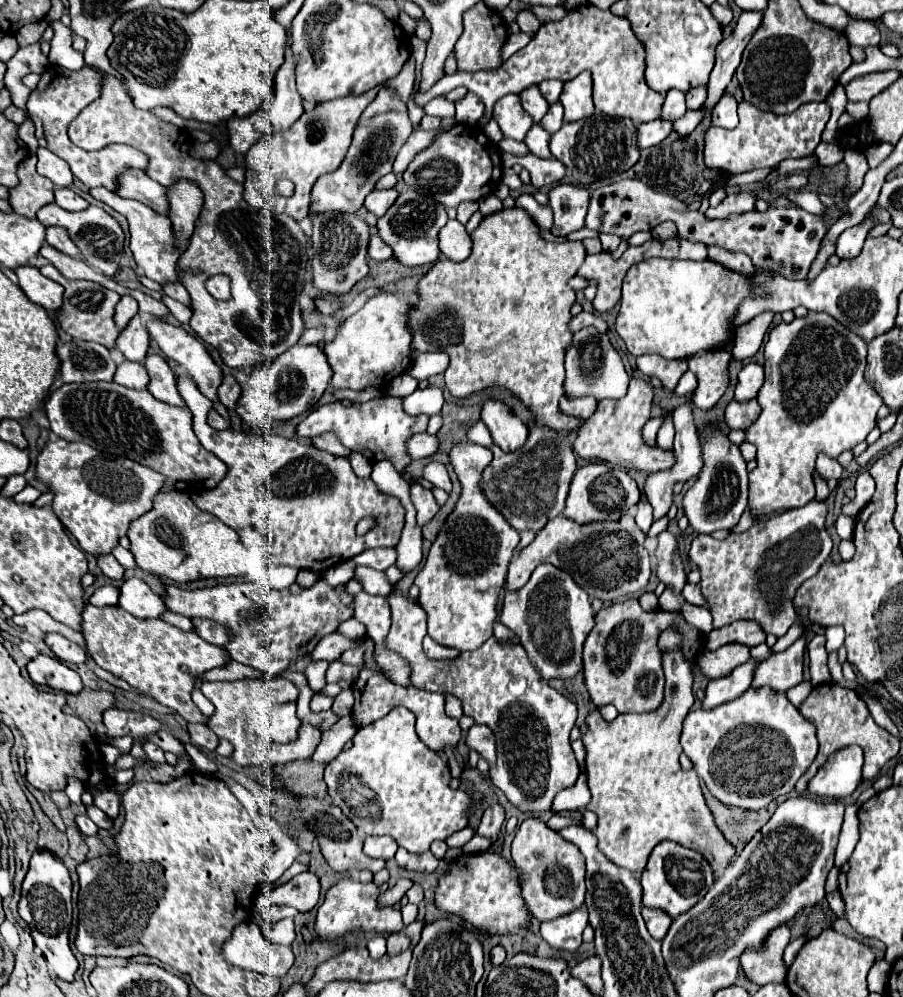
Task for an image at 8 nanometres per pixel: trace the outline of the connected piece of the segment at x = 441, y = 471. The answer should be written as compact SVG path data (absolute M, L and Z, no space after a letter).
M436 461L428 463L428 465L426 465L426 469L424 469L424 479L426 479L426 481L430 481L430 483L434 483L436 487L444 489L446 493L450 493L450 491L452 491L452 483L450 483L448 471L446 471L446 467L444 467L442 463L436 463Z

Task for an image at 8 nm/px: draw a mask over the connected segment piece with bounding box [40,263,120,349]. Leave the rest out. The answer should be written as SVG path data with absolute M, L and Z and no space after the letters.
M44 265L40 267L40 271L60 283L64 287L64 303L62 307L56 311L56 319L60 323L60 329L70 333L74 339L82 339L82 341L96 341L108 349L114 347L116 343L116 337L118 337L118 327L114 323L114 307L116 303L120 301L120 295L116 291L110 291L106 287L102 287L100 283L94 283L94 281L70 281L66 279L54 265Z

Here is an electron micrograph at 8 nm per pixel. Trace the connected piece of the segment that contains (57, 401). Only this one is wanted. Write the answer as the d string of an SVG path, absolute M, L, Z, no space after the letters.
M64 383L58 391L50 395L50 399L44 405L44 411L50 419L50 429L66 439L66 441L82 441L98 451L114 453L114 455L126 455L130 459L136 459L142 465L148 465L156 471L160 471L166 477L166 485L184 491L184 493L194 493L194 491L204 491L212 489L220 483L220 479L226 475L226 465L214 457L210 451L206 451L198 437L192 431L192 413L188 407L172 407L166 405L158 399L154 399L146 389L136 391L122 387L118 383Z

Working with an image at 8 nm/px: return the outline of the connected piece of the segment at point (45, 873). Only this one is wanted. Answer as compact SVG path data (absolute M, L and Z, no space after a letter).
M36 851L30 859L30 869L22 885L22 899L18 905L20 917L28 923L34 943L40 947L42 955L54 969L54 973L64 981L74 981L78 961L70 949L68 931L72 921L72 879L66 865L48 851Z

